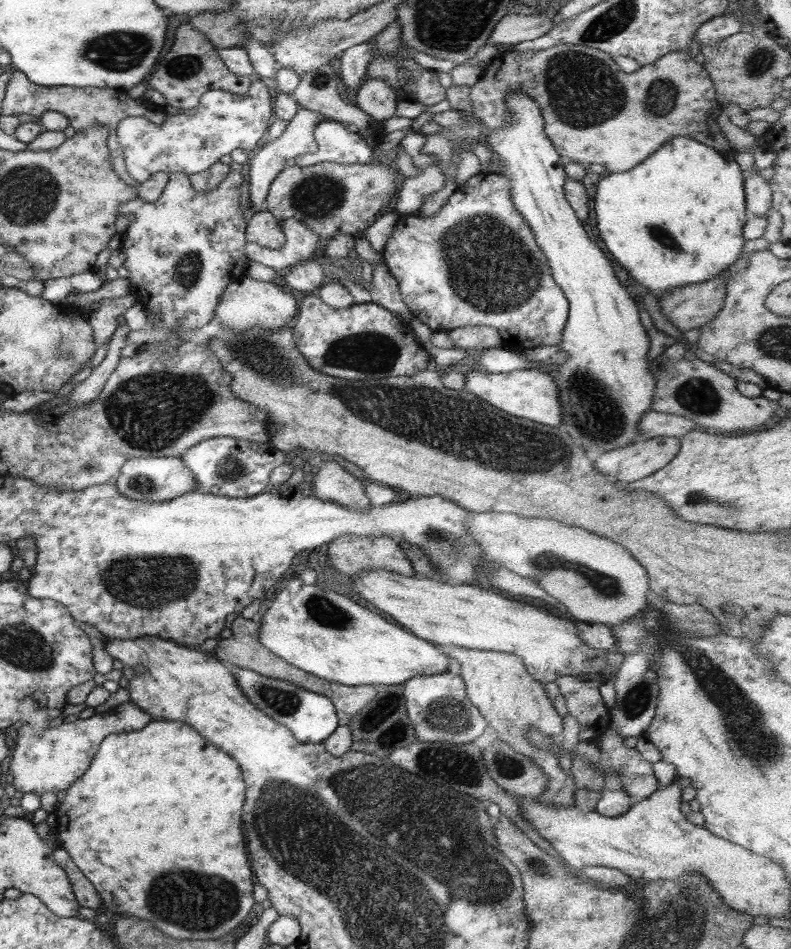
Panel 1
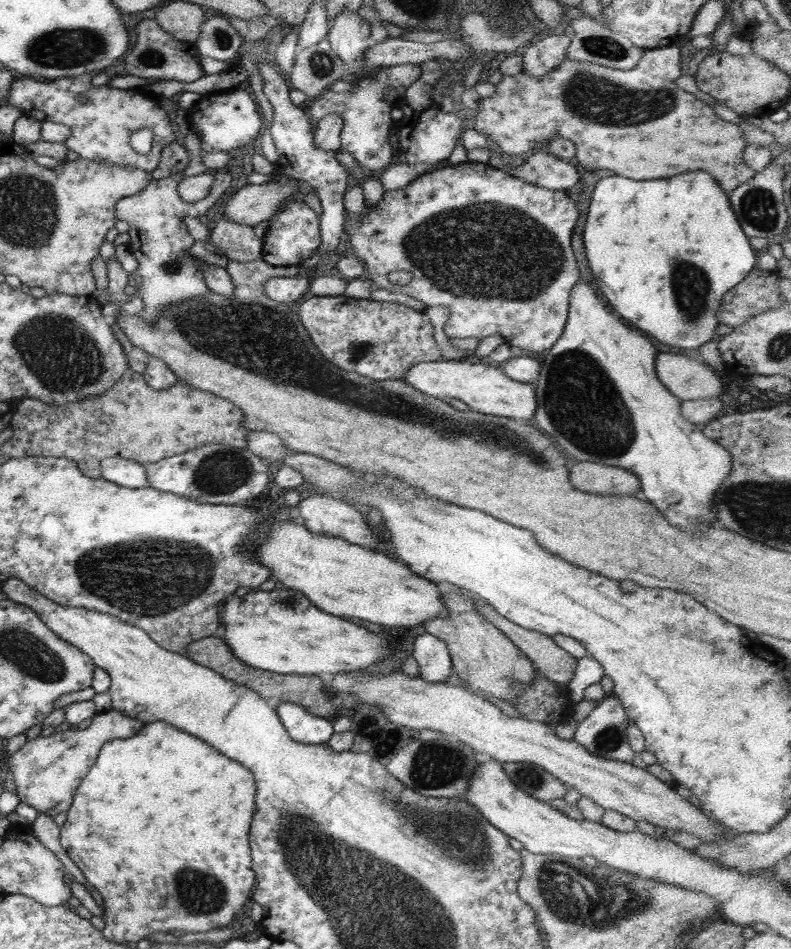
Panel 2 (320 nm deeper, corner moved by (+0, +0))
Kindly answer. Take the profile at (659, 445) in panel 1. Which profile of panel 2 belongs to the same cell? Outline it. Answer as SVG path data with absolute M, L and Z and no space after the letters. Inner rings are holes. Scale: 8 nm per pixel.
M576 461L569 472L570 483L574 488L590 494L635 495L639 494L640 479L632 472L604 464Z

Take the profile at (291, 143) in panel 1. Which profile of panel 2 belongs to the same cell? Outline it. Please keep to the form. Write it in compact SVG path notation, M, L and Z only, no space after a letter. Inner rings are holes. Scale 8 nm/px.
M225 211L210 226L210 232L209 241L228 261L252 262L262 258L263 240L256 236L253 227L232 222Z

